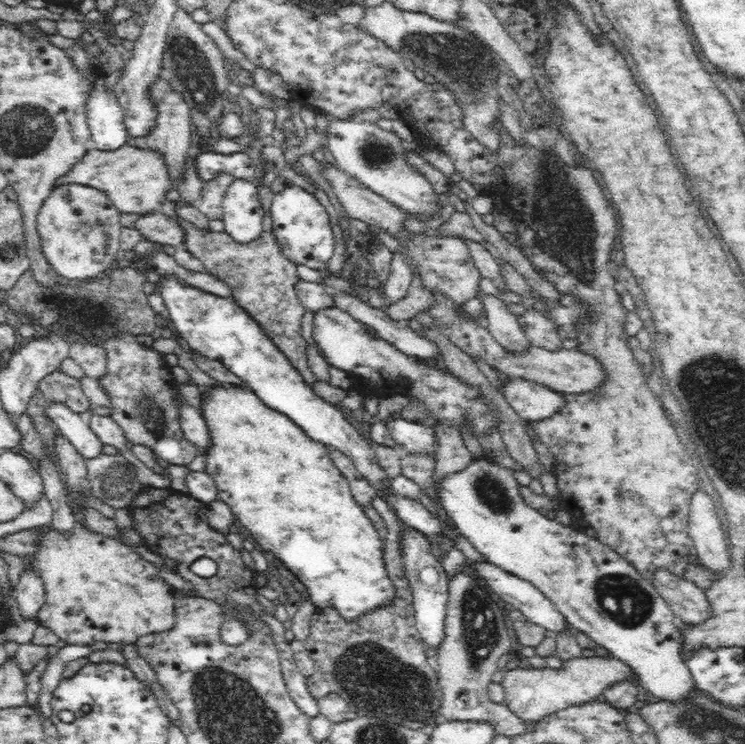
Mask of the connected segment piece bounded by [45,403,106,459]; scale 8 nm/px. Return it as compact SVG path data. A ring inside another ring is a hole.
M54 403L45 410L48 418L55 422L61 434L66 437L74 448L86 459L106 455L102 451L103 442L90 428L88 419L68 409L64 403Z

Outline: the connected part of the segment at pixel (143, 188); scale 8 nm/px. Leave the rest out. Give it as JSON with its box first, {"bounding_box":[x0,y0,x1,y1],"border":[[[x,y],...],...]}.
{"bounding_box":[55,144,180,216],"border":[[[127,144],[113,151],[101,151],[90,147],[55,184],[83,184],[97,188],[108,196],[120,213],[124,214],[142,216],[158,212],[165,204],[175,204],[176,207],[180,205],[174,200],[168,200],[167,194],[173,189],[173,183],[164,157],[158,152],[150,151],[144,145],[134,147]]]}

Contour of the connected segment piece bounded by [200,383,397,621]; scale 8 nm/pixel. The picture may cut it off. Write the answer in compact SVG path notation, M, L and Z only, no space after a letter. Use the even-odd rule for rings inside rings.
M217 383L206 387L200 392L201 413L206 421L208 433L210 433L210 446L203 451L205 456L204 472L208 473L216 485L217 499L226 502L234 518L242 522L250 530L250 534L257 540L258 544L270 551L275 557L278 556L288 570L292 570L300 582L306 586L306 590L312 594L310 600L319 609L333 607L338 609L340 616L348 621L354 621L356 618L367 614L376 608L390 604L397 594L397 589L393 586L391 578L385 567L383 560L383 540L378 537L376 528L372 522L366 518L366 514L360 510L360 505L352 497L351 488L349 487L346 477L340 473L340 469L333 463L332 457L326 450L325 444L317 442L310 438L291 418L278 412L276 409L265 405L258 396L256 396L248 387L236 386L234 384Z

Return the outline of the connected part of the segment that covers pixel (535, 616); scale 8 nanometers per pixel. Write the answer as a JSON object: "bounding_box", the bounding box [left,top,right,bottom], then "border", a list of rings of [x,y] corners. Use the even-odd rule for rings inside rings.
{"bounding_box":[470,561,568,635],"border":[[[486,561],[474,562],[470,567],[472,567],[472,571],[475,574],[479,574],[479,576],[483,578],[487,588],[496,592],[497,596],[500,596],[500,600],[502,600],[503,604],[507,602],[508,604],[512,604],[513,609],[518,610],[528,621],[540,625],[540,627],[546,629],[546,632],[551,635],[562,633],[567,630],[568,623],[559,612],[559,609],[530,582],[520,579],[518,576],[513,576],[502,570],[502,568],[496,567],[494,564]]]}

